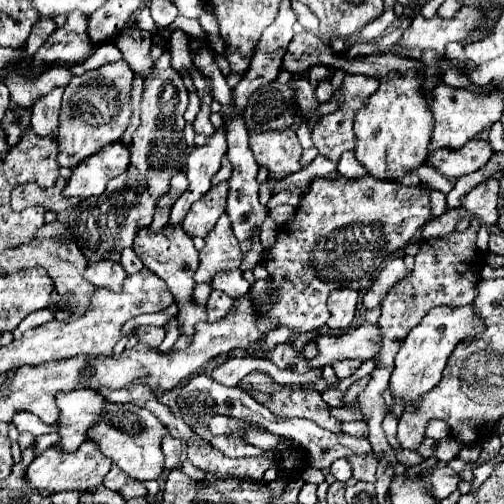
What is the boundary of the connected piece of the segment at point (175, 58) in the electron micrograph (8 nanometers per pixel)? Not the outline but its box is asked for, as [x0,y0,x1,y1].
[170,29,192,73]

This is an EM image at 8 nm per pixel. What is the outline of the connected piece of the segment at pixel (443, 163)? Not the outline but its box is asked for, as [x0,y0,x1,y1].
[428,139,494,179]

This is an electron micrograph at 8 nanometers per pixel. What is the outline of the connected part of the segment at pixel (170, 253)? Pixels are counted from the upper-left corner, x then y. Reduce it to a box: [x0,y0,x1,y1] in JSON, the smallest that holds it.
[132,223,206,335]

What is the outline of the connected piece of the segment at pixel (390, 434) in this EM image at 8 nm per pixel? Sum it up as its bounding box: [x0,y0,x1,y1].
[382,412,400,450]

